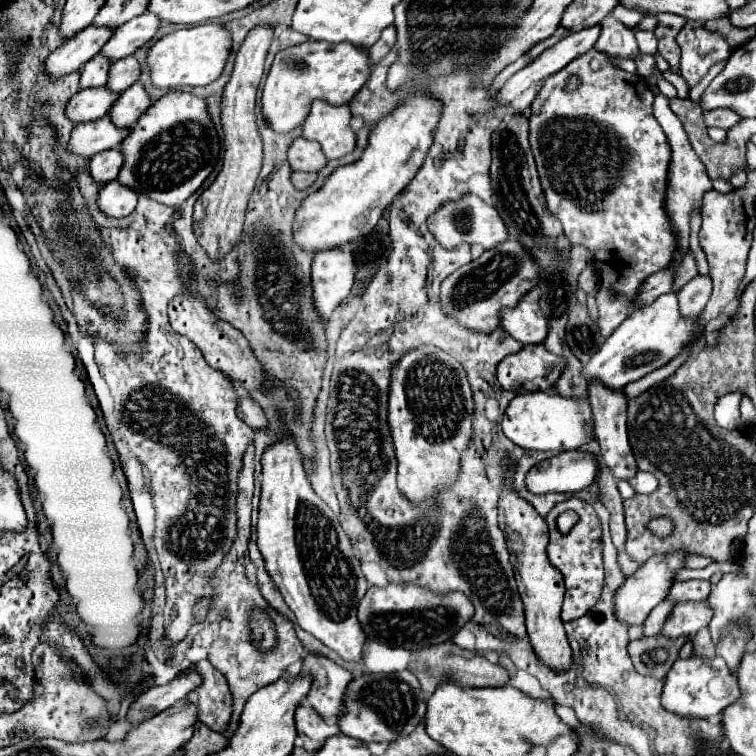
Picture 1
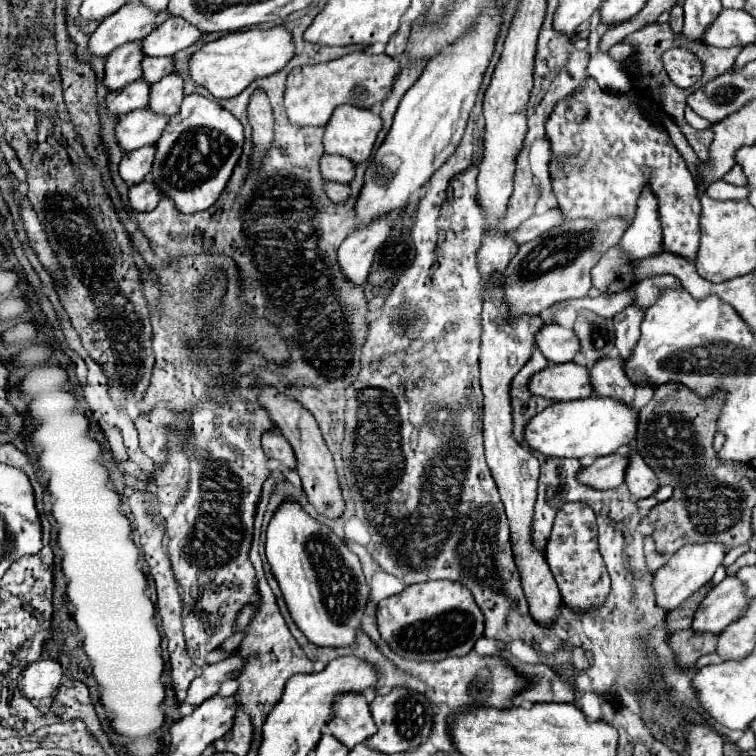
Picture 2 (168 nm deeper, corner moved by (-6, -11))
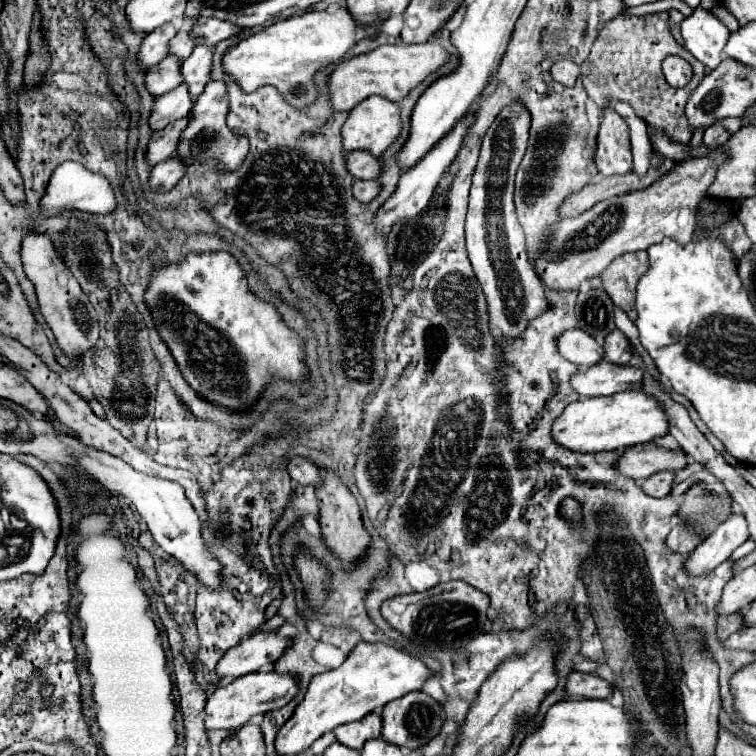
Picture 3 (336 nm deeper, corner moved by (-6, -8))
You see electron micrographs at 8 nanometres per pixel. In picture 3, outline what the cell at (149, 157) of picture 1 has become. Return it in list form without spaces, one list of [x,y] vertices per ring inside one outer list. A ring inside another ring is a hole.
[[[209,82],[207,88],[203,90],[203,94],[193,102],[189,122],[187,122],[185,130],[181,132],[181,138],[177,144],[177,156],[183,158],[183,164],[187,164],[187,168],[193,168],[199,164],[203,166],[203,164],[215,160],[219,172],[233,172],[235,168],[239,168],[239,164],[243,164],[243,160],[247,158],[247,152],[249,152],[249,140],[247,140],[247,136],[233,132],[225,124],[227,110],[229,110],[229,106],[227,106],[225,84]]]

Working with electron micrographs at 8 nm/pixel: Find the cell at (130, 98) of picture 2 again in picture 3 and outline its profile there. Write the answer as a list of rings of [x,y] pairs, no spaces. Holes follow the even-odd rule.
[[[167,56],[145,74],[145,88],[153,98],[171,92],[173,88],[179,86],[179,82],[181,82],[181,66],[175,56]]]

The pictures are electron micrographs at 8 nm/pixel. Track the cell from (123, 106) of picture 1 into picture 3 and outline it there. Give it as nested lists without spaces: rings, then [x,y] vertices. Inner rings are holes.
[[[195,46],[191,56],[181,66],[183,84],[187,84],[191,98],[197,98],[203,92],[205,84],[209,82],[211,52],[213,52],[213,48],[209,48],[209,46]]]

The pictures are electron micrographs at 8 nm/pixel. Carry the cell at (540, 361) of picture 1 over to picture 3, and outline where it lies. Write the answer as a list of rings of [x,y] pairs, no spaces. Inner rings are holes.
[[[601,360],[587,370],[579,370],[571,376],[569,384],[581,398],[593,396],[611,396],[623,390],[637,390],[641,388],[643,372],[631,366],[615,366],[611,362]]]

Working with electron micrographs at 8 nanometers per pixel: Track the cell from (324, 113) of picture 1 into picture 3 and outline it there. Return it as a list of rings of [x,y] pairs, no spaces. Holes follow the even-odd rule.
[[[369,96],[367,100],[359,102],[347,116],[341,138],[343,138],[343,150],[367,150],[373,156],[379,156],[397,136],[401,130],[401,118],[399,118],[399,104],[389,102],[381,96]]]

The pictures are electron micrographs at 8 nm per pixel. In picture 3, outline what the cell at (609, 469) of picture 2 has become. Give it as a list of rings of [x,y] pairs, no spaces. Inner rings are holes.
[[[655,442],[637,444],[619,454],[615,470],[633,480],[645,480],[647,476],[663,470],[677,470],[687,464],[687,454],[679,450],[667,450]]]

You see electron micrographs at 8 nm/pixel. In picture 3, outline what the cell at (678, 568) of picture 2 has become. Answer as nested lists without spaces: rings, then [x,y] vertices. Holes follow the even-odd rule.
[[[733,512],[707,540],[703,540],[685,560],[687,574],[703,576],[713,572],[721,562],[725,562],[735,548],[739,548],[749,538],[747,522],[741,512]]]

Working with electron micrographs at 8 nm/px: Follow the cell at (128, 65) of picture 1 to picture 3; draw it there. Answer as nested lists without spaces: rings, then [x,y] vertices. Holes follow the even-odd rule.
[[[185,18],[181,30],[175,34],[175,38],[171,40],[169,44],[169,56],[179,56],[179,62],[183,62],[191,50],[193,50],[193,42],[189,38],[189,30],[191,30],[191,24],[193,24],[193,18]]]

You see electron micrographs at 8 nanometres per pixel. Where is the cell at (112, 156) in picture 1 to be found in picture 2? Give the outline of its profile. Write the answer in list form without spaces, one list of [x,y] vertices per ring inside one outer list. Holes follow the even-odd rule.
[[[147,145],[147,147],[135,149],[135,151],[127,151],[121,159],[119,175],[127,183],[141,183],[151,171],[153,159],[155,159],[155,145]]]

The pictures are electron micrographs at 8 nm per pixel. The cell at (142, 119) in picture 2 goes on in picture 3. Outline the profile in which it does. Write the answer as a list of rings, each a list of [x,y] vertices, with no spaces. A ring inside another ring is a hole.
[[[177,86],[175,90],[167,92],[165,96],[159,96],[153,104],[151,116],[149,116],[149,128],[151,130],[159,130],[165,128],[167,124],[171,124],[171,120],[179,120],[185,118],[191,112],[191,104],[193,100],[187,94],[187,86]]]

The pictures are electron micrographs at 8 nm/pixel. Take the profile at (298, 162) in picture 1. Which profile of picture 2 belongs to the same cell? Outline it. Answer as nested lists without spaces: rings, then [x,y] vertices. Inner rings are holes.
[[[323,155],[321,159],[321,171],[327,181],[337,183],[349,183],[355,177],[355,163],[345,159],[343,155]]]

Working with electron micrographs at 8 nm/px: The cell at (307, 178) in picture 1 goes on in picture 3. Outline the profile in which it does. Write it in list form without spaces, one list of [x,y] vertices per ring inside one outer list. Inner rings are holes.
[[[355,180],[355,184],[351,186],[351,194],[359,202],[367,204],[379,194],[379,182],[377,180]]]

